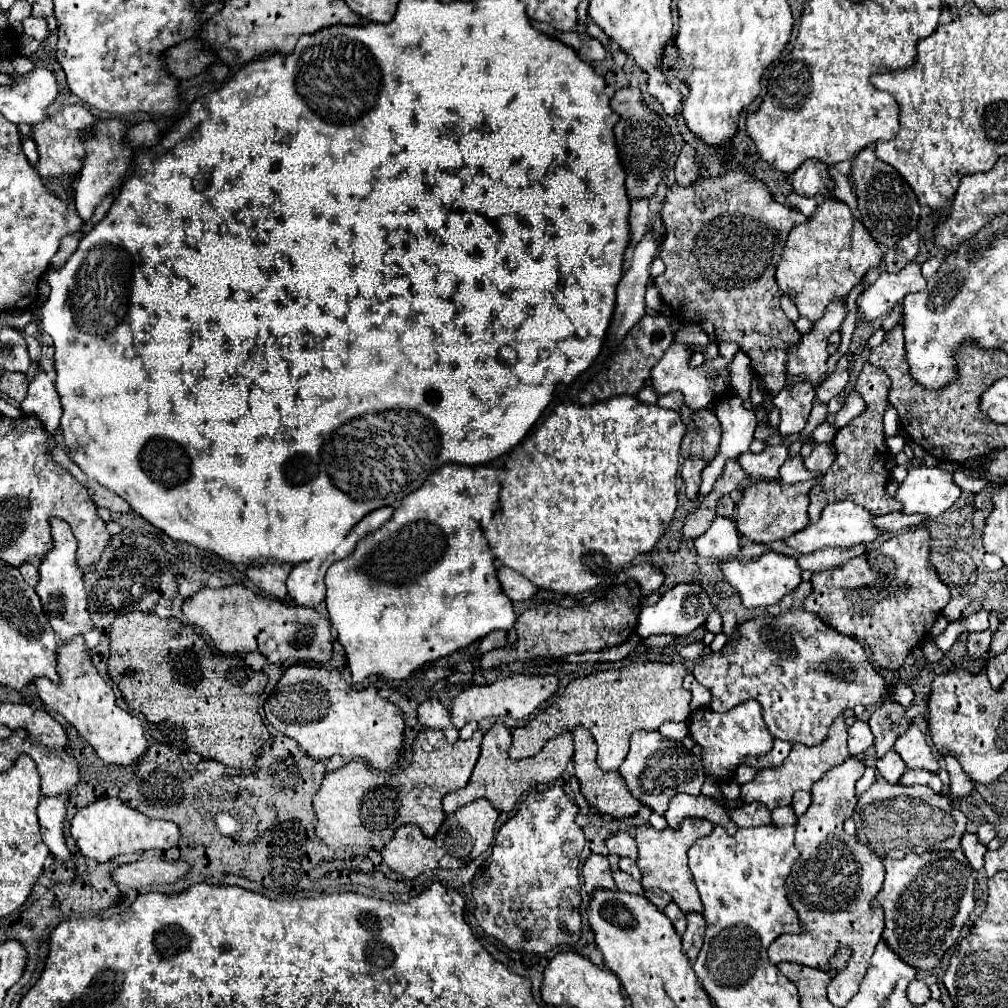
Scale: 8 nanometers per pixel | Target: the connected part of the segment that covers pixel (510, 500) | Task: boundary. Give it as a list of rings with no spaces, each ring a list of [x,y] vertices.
[[[619,395],[619,399],[607,399],[603,403],[586,406],[576,402],[559,404],[559,407],[519,447],[513,449],[513,453],[509,453],[509,457],[505,461],[507,481],[503,483],[503,497],[499,498],[495,515],[485,517],[481,521],[481,531],[483,531],[485,539],[489,541],[495,557],[503,565],[507,565],[513,571],[521,573],[523,577],[527,577],[533,585],[537,585],[541,589],[555,591],[555,593],[565,593],[565,595],[579,595],[579,593],[591,591],[593,587],[603,583],[603,579],[607,575],[613,575],[623,565],[631,563],[639,553],[649,553],[657,545],[657,541],[665,535],[669,523],[673,521],[673,513],[677,509],[675,479],[677,479],[680,468],[679,450],[683,435],[685,435],[685,425],[681,421],[679,413],[675,413],[671,409],[663,409],[659,405],[639,403],[635,397],[621,397]]]

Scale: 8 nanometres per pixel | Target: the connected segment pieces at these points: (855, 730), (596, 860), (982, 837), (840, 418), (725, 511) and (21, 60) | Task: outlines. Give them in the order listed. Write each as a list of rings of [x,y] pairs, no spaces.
[[[855,721],[853,727],[849,727],[849,753],[861,755],[871,747],[875,747],[875,735],[869,725],[865,721]]]
[[[589,855],[583,863],[583,879],[585,879],[585,891],[593,895],[597,889],[611,889],[615,891],[615,881],[611,877],[609,861],[603,855]]]
[[[991,823],[981,825],[979,831],[977,831],[977,837],[979,837],[979,841],[981,841],[983,845],[987,845],[991,839],[995,839],[995,835],[997,835],[997,831],[995,831],[995,825],[991,825]]]
[[[852,391],[846,399],[843,408],[835,415],[834,425],[837,430],[841,429],[843,426],[847,425],[853,417],[856,417],[864,410],[865,403],[861,396]]]
[[[723,495],[719,501],[717,501],[717,513],[723,515],[723,517],[733,517],[733,509],[735,509],[735,503],[731,501],[729,495]]]
[[[19,53],[13,57],[13,67],[15,67],[17,75],[27,75],[29,71],[35,69],[33,61],[29,57],[25,57],[25,55],[19,55]]]

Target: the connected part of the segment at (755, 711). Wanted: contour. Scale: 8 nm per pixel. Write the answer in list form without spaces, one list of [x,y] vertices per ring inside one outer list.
[[[755,701],[741,703],[735,707],[735,711],[727,711],[727,715],[719,715],[711,709],[695,711],[689,719],[689,733],[695,743],[701,745],[701,757],[705,773],[711,775],[719,785],[733,779],[735,769],[747,759],[747,757],[761,757],[767,755],[773,749],[773,735],[767,731],[767,725],[763,723],[761,707]]]

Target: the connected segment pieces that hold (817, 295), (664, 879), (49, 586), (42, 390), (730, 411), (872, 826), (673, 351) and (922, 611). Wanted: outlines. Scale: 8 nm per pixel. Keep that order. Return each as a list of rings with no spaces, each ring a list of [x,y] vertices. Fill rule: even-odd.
[[[825,197],[819,205],[815,217],[809,223],[801,223],[791,229],[789,241],[783,249],[783,259],[777,267],[777,283],[799,309],[801,317],[807,317],[811,323],[819,321],[825,313],[825,307],[833,299],[847,299],[851,289],[883,261],[879,243],[867,233],[863,223],[853,217],[851,209]]]
[[[687,819],[687,823],[683,823],[683,827],[679,831],[671,831],[671,829],[655,831],[649,825],[639,827],[637,833],[635,833],[635,839],[637,839],[637,847],[639,847],[637,867],[643,873],[641,885],[645,889],[663,889],[663,891],[667,891],[673,897],[673,901],[685,913],[701,913],[703,905],[701,905],[699,891],[693,883],[693,875],[691,875],[689,865],[687,865],[687,851],[697,839],[709,835],[711,831],[713,831],[713,823],[707,823],[703,819]]]
[[[51,519],[51,527],[53,527],[53,543],[55,549],[51,549],[41,567],[39,567],[39,585],[35,587],[37,595],[41,597],[43,603],[43,611],[53,627],[53,631],[59,635],[59,639],[71,641],[75,635],[81,635],[87,643],[87,649],[93,649],[99,643],[101,633],[97,631],[97,627],[91,621],[91,615],[87,611],[87,595],[85,595],[85,587],[83,587],[83,571],[77,567],[75,563],[75,551],[77,551],[77,541],[71,533],[71,529],[67,527],[67,523],[63,523],[61,519]]]
[[[37,371],[25,401],[21,403],[21,409],[27,415],[37,415],[45,429],[49,433],[55,433],[59,429],[59,419],[61,419],[61,403],[59,403],[59,395],[55,389],[55,383],[47,377],[45,371]]]
[[[737,395],[723,397],[715,407],[715,415],[723,429],[721,445],[719,445],[719,453],[715,455],[715,459],[703,471],[701,491],[713,489],[715,481],[723,475],[725,463],[731,457],[739,457],[741,453],[749,451],[749,445],[753,441],[753,431],[757,427],[755,411],[753,409],[747,411],[743,407],[741,397],[737,397]]]
[[[879,779],[873,783],[869,791],[863,793],[863,797],[857,803],[855,809],[855,825],[857,825],[857,837],[867,847],[873,849],[881,859],[895,857],[903,859],[909,851],[915,849],[959,849],[961,847],[961,835],[965,833],[967,817],[951,805],[951,801],[931,791],[929,787],[903,787],[903,785],[891,785],[885,779]]]
[[[673,341],[673,345],[667,349],[667,353],[663,355],[663,359],[651,369],[651,387],[655,389],[657,395],[665,395],[669,391],[681,391],[685,397],[685,405],[691,411],[699,411],[699,409],[709,409],[713,411],[715,403],[729,391],[729,363],[733,361],[735,353],[739,351],[737,343],[719,343],[719,355],[711,361],[705,361],[699,367],[691,367],[691,347],[685,343],[677,343]]]
[[[915,529],[893,535],[877,549],[847,561],[841,567],[819,571],[811,579],[813,593],[805,599],[805,609],[817,613],[825,623],[835,627],[839,633],[861,639],[873,653],[875,665],[881,669],[899,669],[911,649],[929,635],[935,619],[941,615],[943,607],[951,601],[949,587],[939,579],[933,563],[929,561],[929,531]]]

